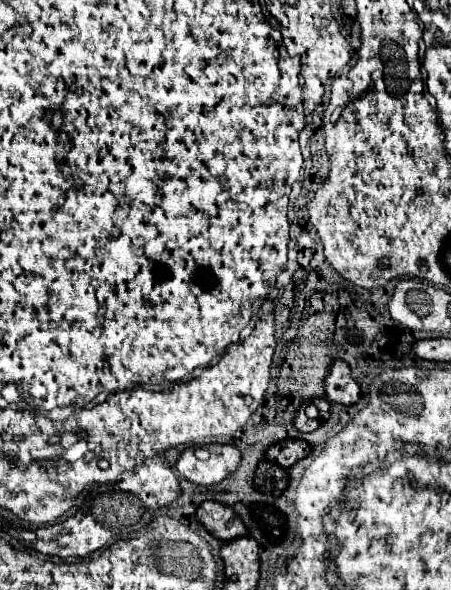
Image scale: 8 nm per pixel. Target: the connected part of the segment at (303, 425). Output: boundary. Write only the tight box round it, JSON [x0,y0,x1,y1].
[294,406,320,432]

